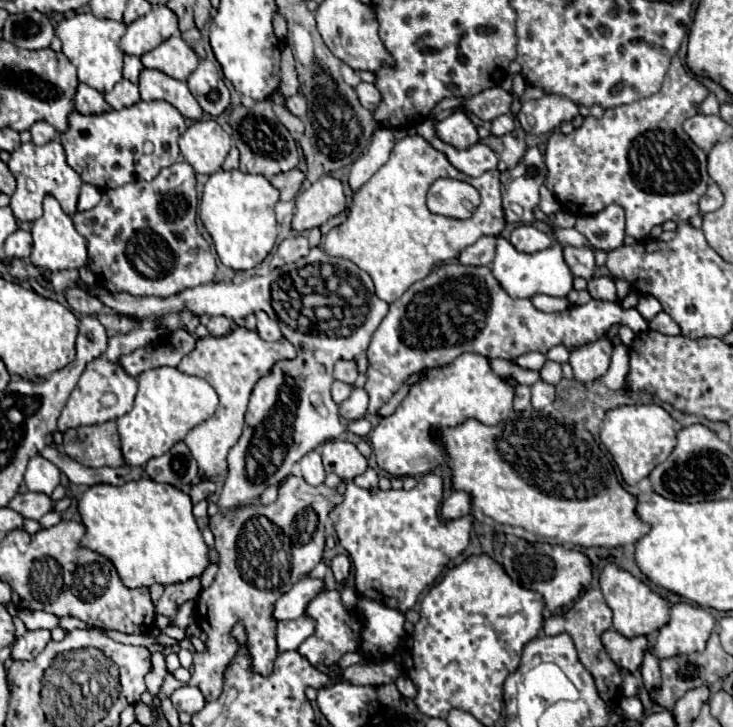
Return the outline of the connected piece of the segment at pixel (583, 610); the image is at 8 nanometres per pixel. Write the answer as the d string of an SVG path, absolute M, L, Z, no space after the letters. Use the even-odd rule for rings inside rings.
M601 590L583 592L581 598L565 614L549 616L543 624L543 632L547 636L567 632L573 638L579 660L591 672L591 676L595 678L595 684L597 684L597 690L599 690L601 698L609 700L609 702L617 702L619 700L619 686L621 686L621 672L619 672L619 668L615 666L615 662L609 658L607 650L601 644L601 634L607 628L611 628L611 608L605 604L605 598L601 594Z

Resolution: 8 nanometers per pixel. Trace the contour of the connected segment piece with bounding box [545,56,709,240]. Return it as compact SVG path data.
M675 56L671 60L671 68L665 76L663 88L649 96L631 104L607 108L601 118L587 116L583 126L575 128L571 134L551 132L545 150L547 162L547 182L545 186L557 196L561 208L575 216L593 216L605 210L611 204L617 204L625 210L627 228L625 234L635 240L649 238L653 226L659 226L667 220L687 222L691 216L699 214L699 198L707 190L707 154L691 142L691 138L683 130L683 122L697 112L699 104L707 98L709 90L689 74L687 66Z

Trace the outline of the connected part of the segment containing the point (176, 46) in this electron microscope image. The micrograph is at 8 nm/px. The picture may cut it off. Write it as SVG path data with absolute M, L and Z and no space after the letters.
M173 34L169 40L141 56L145 68L155 68L165 72L171 78L187 80L187 76L199 64L199 56L195 50L181 38L181 34Z

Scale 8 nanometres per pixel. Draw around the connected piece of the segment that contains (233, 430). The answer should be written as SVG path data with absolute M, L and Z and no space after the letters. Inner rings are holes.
M235 328L225 336L207 336L199 338L195 348L183 356L177 370L205 378L219 394L219 406L217 412L195 426L185 442L193 454L193 458L199 464L199 476L201 478L215 478L223 472L227 472L227 452L241 436L243 424L245 424L245 412L249 404L249 394L255 386L255 382L269 372L269 368L283 358L295 358L295 348L285 338L279 338L275 342L263 340L255 330L249 328Z

